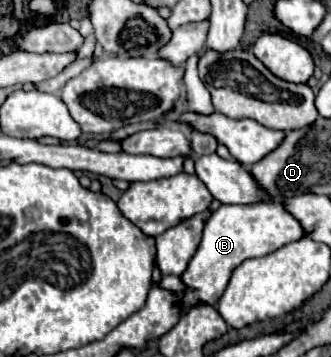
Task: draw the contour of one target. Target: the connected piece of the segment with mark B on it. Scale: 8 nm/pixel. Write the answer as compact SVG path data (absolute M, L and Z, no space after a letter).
M272 201L254 205L220 205L220 209L208 217L198 251L182 273L182 283L186 289L180 293L176 303L182 309L182 315L200 303L216 305L230 281L232 271L244 259L268 255L270 251L276 251L294 239L302 239L302 235L304 231L300 223L280 203Z

